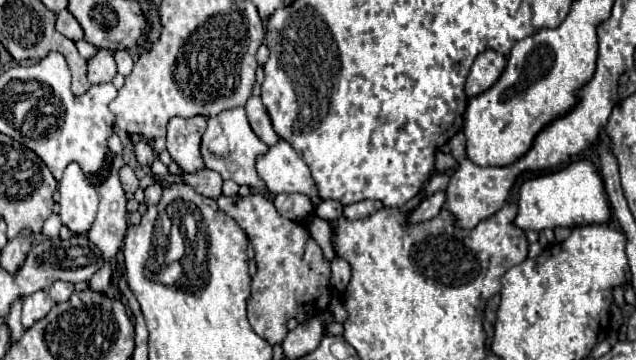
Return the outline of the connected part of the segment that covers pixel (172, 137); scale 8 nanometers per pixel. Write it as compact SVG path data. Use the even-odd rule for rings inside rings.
M197 115L191 119L173 117L167 125L167 151L173 161L181 165L183 173L195 173L203 169L203 159L199 153L199 139L205 131L207 119Z

